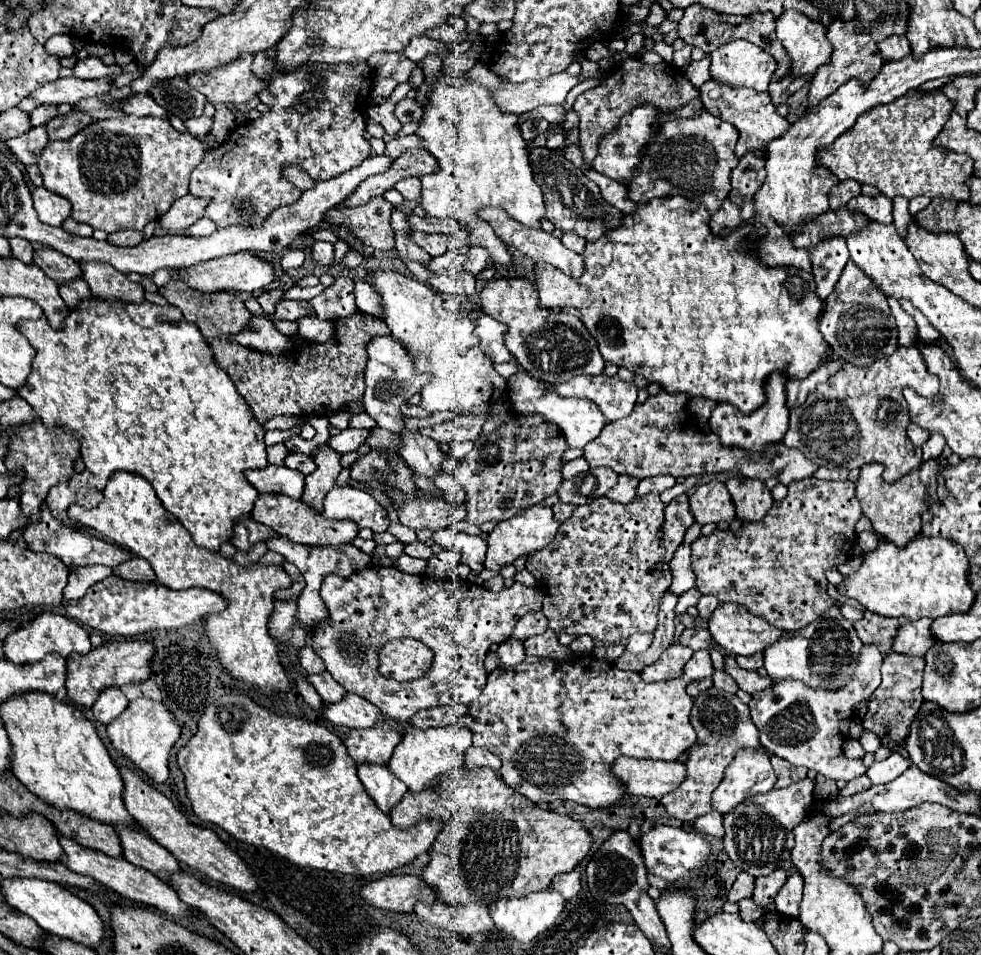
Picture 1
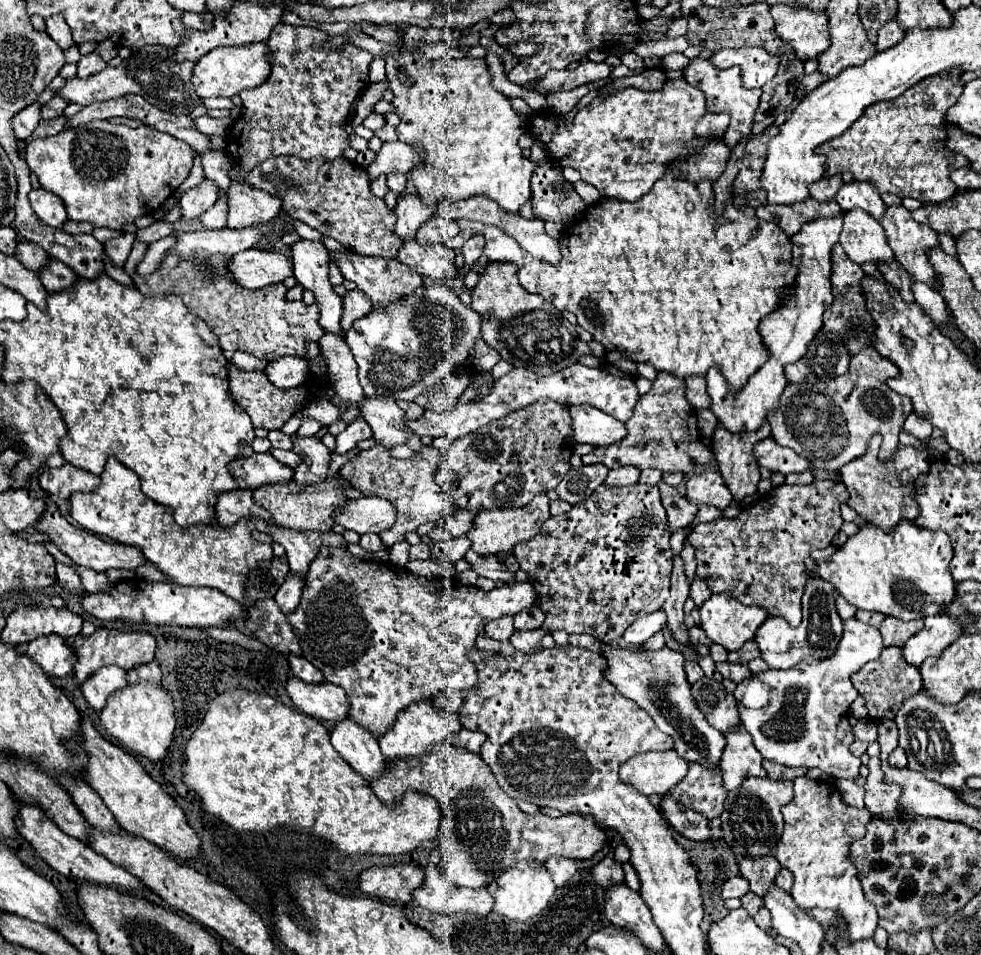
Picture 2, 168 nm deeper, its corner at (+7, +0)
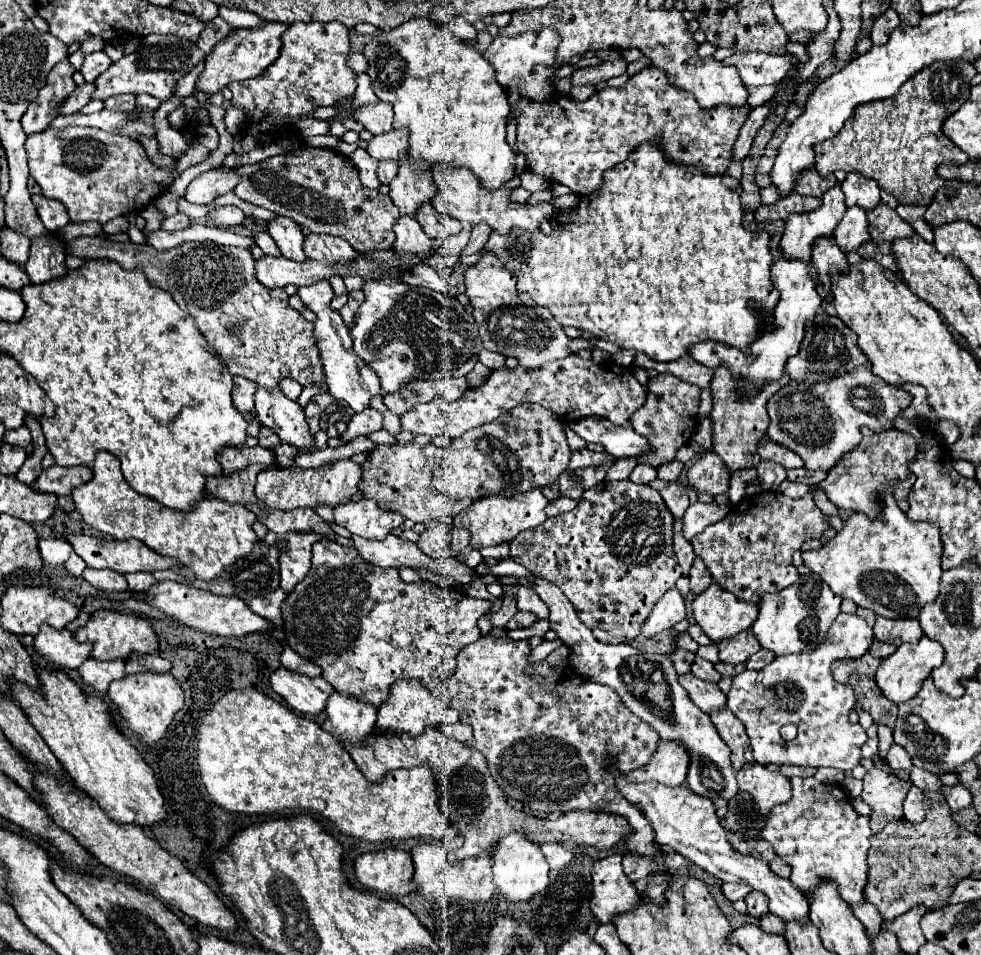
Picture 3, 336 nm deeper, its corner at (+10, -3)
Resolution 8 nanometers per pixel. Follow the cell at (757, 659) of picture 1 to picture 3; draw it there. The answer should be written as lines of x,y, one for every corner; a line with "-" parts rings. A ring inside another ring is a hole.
744,631
738,633
736,637
718,643
720,649
720,661
728,663
728,665
738,665
744,663
750,655
754,655
760,649
760,643
756,641
756,637
752,637
752,631

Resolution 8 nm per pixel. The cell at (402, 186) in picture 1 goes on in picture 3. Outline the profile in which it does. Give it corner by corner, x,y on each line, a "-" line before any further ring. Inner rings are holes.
380,161
378,179
382,185
388,185
392,181
392,177
396,177
396,173
398,173
398,165
394,161

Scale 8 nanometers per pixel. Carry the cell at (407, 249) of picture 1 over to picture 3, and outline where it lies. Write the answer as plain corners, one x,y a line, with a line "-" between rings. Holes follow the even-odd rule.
406,157
400,163
398,175
390,183
390,199
400,209
400,215
414,217
416,211
422,207
422,203
432,201
436,195
436,185
432,179
432,173
416,173
412,169
412,159

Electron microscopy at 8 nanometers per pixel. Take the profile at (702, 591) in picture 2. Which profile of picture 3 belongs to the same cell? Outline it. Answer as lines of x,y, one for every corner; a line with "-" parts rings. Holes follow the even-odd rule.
698,557
694,559
694,565
692,565
692,569
690,569
688,579
690,579
690,589
694,591
694,595
700,595
700,593
706,591
706,589
710,587
710,583
712,583
712,577
710,577
706,565
704,565

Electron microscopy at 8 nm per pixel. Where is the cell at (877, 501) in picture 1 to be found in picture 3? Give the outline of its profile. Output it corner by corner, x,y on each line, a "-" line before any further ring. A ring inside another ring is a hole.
862,429
862,443
848,453
828,473
828,477
818,483
820,489
828,495
828,499
838,507
838,509
850,509
854,513
866,513
868,517
876,519
882,511
882,501
880,499
883,493
892,493
896,497
896,503
902,511
908,509
908,495
914,487
914,473
908,469
908,463
916,459
918,455
918,445
912,435
902,433
898,429
888,429
882,433
872,433
870,429
-
868,467
868,469
866,469
-
892,481
896,485
892,485

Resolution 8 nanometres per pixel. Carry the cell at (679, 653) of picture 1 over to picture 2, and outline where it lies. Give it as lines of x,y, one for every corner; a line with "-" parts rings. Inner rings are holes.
605,640
599,642
601,656
607,662
605,678
619,688
625,698
647,710
657,728
675,740
675,750
687,762
699,762
701,766
707,766
707,770
721,770
719,760
725,750
725,736
709,726
709,722
703,718
703,712
695,706
695,700
691,698
691,684
687,682
683,670
685,656
667,646
661,650
637,650
635,646
621,648

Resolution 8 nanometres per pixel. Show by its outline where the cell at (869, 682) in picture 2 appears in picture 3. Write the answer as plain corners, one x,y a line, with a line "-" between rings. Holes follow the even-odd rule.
874,641
870,653
860,657
858,661
838,661
836,665
832,665
834,679
854,689
858,705
872,715
874,723
884,723
888,727
894,727
898,705
884,697
882,689
876,683
876,669
894,651
894,645

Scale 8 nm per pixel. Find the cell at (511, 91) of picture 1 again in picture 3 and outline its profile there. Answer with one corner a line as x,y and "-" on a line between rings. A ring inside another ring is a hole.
616,59
616,61
604,61
596,67
578,67
574,69
570,83
572,85
598,85
608,81
610,77
622,75
626,71
626,61
624,59

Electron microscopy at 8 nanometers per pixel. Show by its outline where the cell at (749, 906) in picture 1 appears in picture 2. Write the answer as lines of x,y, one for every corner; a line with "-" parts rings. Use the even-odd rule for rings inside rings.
747,892
743,898
741,898
741,906
751,914
751,916
755,916
757,912
759,912
759,908
763,906
763,898
761,896
757,896
757,894
753,894
753,892

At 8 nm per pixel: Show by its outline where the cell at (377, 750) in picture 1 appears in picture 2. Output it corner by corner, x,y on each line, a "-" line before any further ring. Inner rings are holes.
323,546
323,550
319,550
319,554
315,556
315,562
311,562
309,572
307,572
307,584
303,588
303,596
301,602
297,606
297,610
293,610
287,618
289,624
295,632
295,636
301,642
301,650
303,656
323,672
325,680
331,684
339,684
349,698
349,714
355,722
359,722
361,726
365,726
367,730
371,730
373,734
381,736
383,732
387,732
391,728
391,724
395,722
395,716
399,714
399,710
403,710
405,706
409,706
411,702
419,702
421,698
435,698
437,692
447,692
447,690
465,690
465,688
473,688
477,684
477,670
475,664
467,658
467,650
475,646
475,638
479,634
479,626
483,622
491,622
495,618
507,616
507,614
517,614
521,610
525,610
527,606
533,606
537,600
537,594
533,590
533,586
529,582
513,582
513,584
503,584
501,588
495,588
491,592
485,592
477,586
465,586
461,584
457,578
419,578
413,576
409,570
393,566
391,562
373,562
373,560
361,560
357,556
353,556
347,548
329,548

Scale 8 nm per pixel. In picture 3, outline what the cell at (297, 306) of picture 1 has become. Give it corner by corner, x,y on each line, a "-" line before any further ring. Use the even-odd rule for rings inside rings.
100,235
78,237
68,245
72,255
88,259
110,259
124,269
140,269
148,281
168,291
174,301
196,319
196,327
206,341
226,361
234,375
242,375
258,383
254,395
258,417
264,425
274,425
274,433
282,443
298,451
316,451
314,435
304,421
304,407
298,401
286,399
280,393
278,381
292,377
302,385
324,381
316,341
312,337
312,323
288,305
284,288
266,289
254,277
254,257
242,247
224,247
216,243
184,243
170,251
156,251
150,245
124,247
124,243
106,241

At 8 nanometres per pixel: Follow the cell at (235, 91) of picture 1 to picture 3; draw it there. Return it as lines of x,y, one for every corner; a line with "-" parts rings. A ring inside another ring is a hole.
266,23
258,29
236,29
230,33
228,39
218,43
212,53
206,57
206,67
200,73
200,79
196,83
196,91
202,91
206,95
214,95
228,87
234,81
246,81
252,77
262,75
280,55
280,37
288,29
284,23

